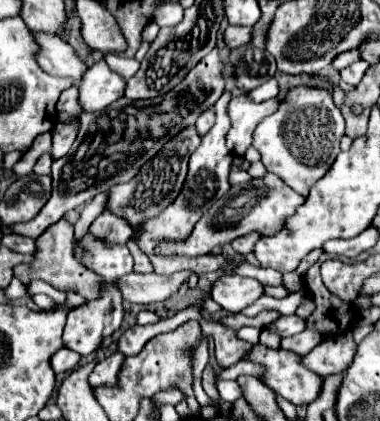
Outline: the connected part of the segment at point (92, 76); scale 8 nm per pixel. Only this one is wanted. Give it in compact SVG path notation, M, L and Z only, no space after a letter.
M100 60L86 72L78 88L84 112L98 112L124 96L126 80L116 74L106 60Z

